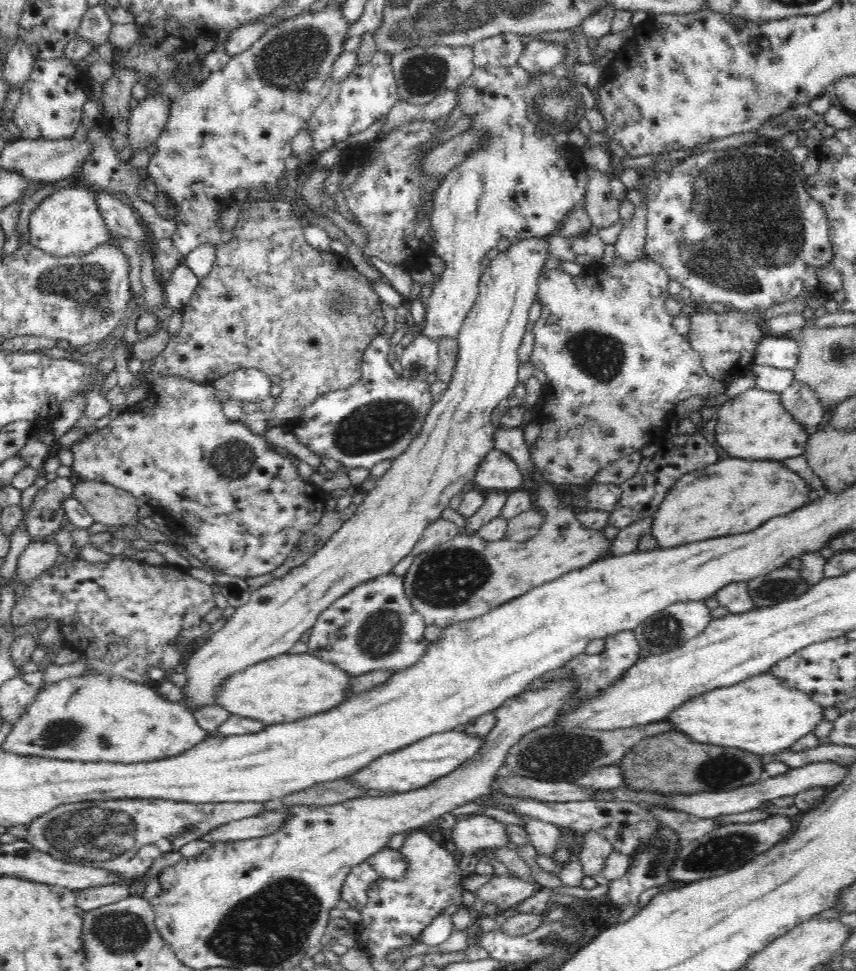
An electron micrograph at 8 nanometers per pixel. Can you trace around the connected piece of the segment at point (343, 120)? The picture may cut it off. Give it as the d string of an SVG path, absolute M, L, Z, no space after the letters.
M377 52L367 64L356 64L348 80L334 82L326 100L316 108L307 124L312 136L312 151L319 155L335 143L346 140L352 134L364 132L377 120L390 114L390 110L401 101L391 66L390 55Z

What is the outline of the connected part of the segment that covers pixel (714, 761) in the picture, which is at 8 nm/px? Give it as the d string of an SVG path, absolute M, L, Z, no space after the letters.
M670 730L634 743L619 762L619 767L623 776L623 785L634 790L646 790L660 795L692 795L700 792L730 791L742 785L757 783L764 778L764 763L759 758L760 755L744 752L738 748L716 748L712 744L696 744L688 740L682 732Z

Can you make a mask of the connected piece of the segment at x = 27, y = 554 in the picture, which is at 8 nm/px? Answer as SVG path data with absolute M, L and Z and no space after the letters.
M52 538L42 541L32 541L31 544L20 554L16 579L20 585L32 585L42 572L48 571L56 563L60 555L59 546Z

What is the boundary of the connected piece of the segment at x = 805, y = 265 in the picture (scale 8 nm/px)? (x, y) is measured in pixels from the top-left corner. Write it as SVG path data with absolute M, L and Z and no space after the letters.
M746 143L745 145L741 145L739 147L729 147L721 150L714 151L705 151L701 154L690 155L688 158L685 158L683 161L678 163L670 171L656 171L652 176L647 176L646 178L641 178L639 185L640 188L644 189L645 197L647 200L647 230L646 230L646 238L645 238L645 246L644 250L646 251L646 256L650 260L661 264L665 271L669 274L671 279L676 279L680 284L682 284L682 288L686 287L691 291L690 302L697 308L707 308L708 306L712 306L713 304L724 302L724 304L732 304L734 305L733 310L738 310L742 312L761 312L766 313L766 310L770 308L770 306L774 306L774 304L782 304L782 302L788 302L790 300L796 300L796 298L803 298L805 296L806 300L809 297L816 296L819 297L824 288L819 286L818 277L816 277L816 270L818 268L823 268L824 266L830 266L832 264L832 260L834 260L834 251L832 248L832 243L830 242L829 237L829 223L827 222L827 214L824 210L824 207L817 200L814 200L810 193L806 191L804 176L801 174L798 167L794 165L793 162L790 162L782 155L781 149L771 146L771 144L764 144L756 146L755 144Z

